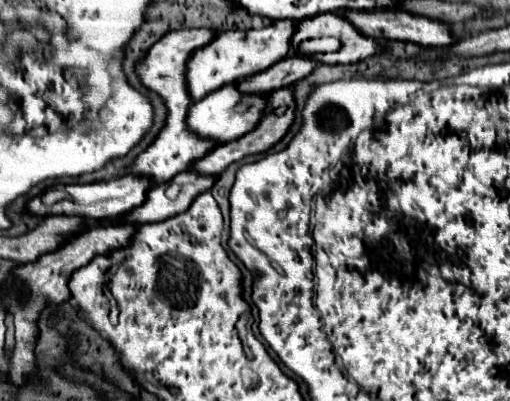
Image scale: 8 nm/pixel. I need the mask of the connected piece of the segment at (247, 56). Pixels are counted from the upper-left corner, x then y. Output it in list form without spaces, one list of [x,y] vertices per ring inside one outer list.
[[[288,19],[272,21],[272,25],[262,29],[216,33],[216,37],[202,49],[196,49],[186,63],[186,87],[192,103],[200,101],[204,95],[220,89],[222,85],[236,81],[236,77],[244,77],[244,73],[256,73],[258,69],[268,69],[268,65],[280,61],[280,57],[284,57],[290,49],[292,33],[294,21]]]

